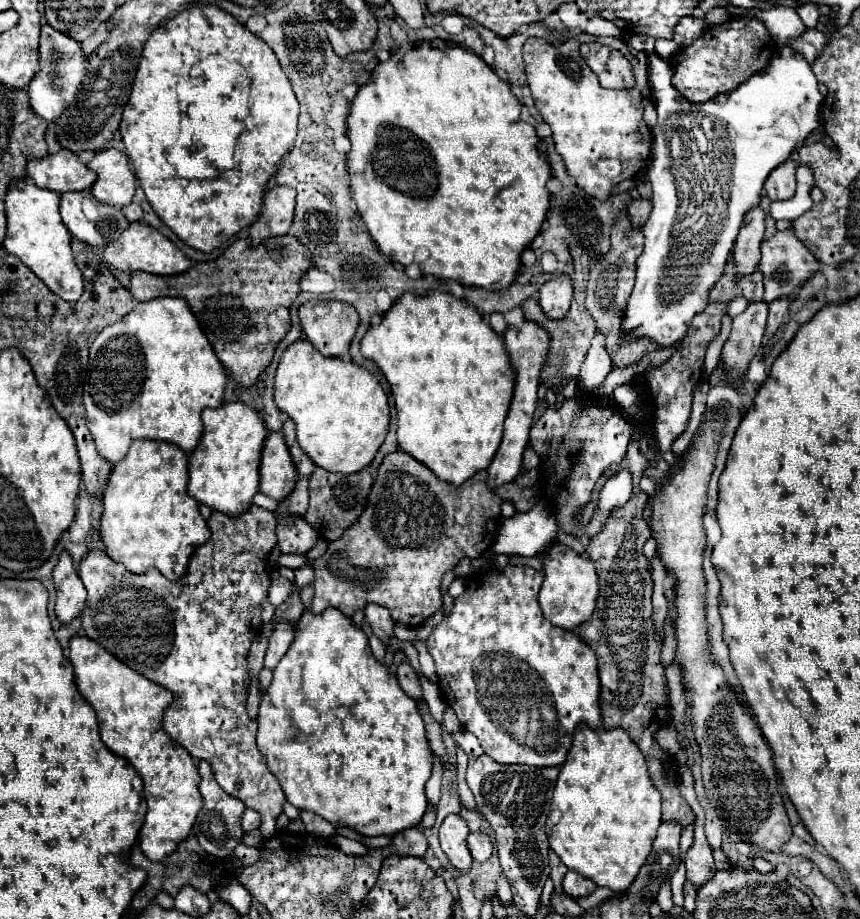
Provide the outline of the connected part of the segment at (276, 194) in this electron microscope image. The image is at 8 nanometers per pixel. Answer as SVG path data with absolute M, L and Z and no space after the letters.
M275 186L265 194L259 218L249 226L249 238L253 246L273 236L289 232L295 210L295 190L287 186Z

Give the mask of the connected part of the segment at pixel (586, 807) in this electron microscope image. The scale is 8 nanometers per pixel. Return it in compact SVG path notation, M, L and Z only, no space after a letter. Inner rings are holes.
M579 724L573 734L571 752L561 766L553 790L553 804L545 825L549 846L553 848L553 852L563 860L569 870L591 878L597 886L607 886L615 894L621 894L631 886L635 874L647 860L659 824L661 796L651 784L643 754L627 736L627 732L623 732L623 728L593 730L587 724Z

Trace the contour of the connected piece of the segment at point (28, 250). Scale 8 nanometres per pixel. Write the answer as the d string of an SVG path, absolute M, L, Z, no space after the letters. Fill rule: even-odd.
M13 178L5 196L7 234L3 248L27 264L59 298L67 302L79 300L83 292L83 276L73 260L71 234L59 216L59 194L47 192L31 182L31 178Z

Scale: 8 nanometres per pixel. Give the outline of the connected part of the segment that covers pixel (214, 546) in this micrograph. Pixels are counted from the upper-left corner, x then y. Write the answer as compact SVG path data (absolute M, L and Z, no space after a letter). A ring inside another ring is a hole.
M253 504L239 516L225 516L223 512L213 510L207 524L211 538L191 554L187 572L175 582L167 580L159 570L133 574L123 564L111 560L103 550L89 552L79 564L79 578L87 588L87 604L81 612L81 622L91 640L101 644L135 672L169 688L175 698L163 714L163 730L193 758L207 760L213 768L215 780L227 794L243 800L247 808L261 814L261 836L267 838L275 834L275 820L283 812L287 798L277 778L267 768L265 756L257 748L257 722L245 712L245 656L249 654L253 636L261 628L261 602L267 598L271 586L265 568L269 552L277 544L275 514Z

